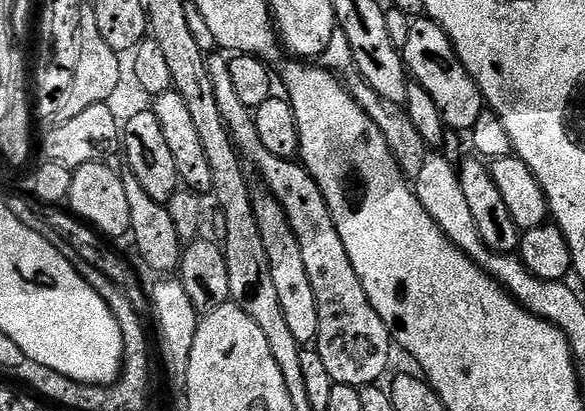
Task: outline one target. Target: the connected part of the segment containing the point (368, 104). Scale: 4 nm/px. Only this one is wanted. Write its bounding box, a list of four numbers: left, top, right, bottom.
[321,27,429,182]

